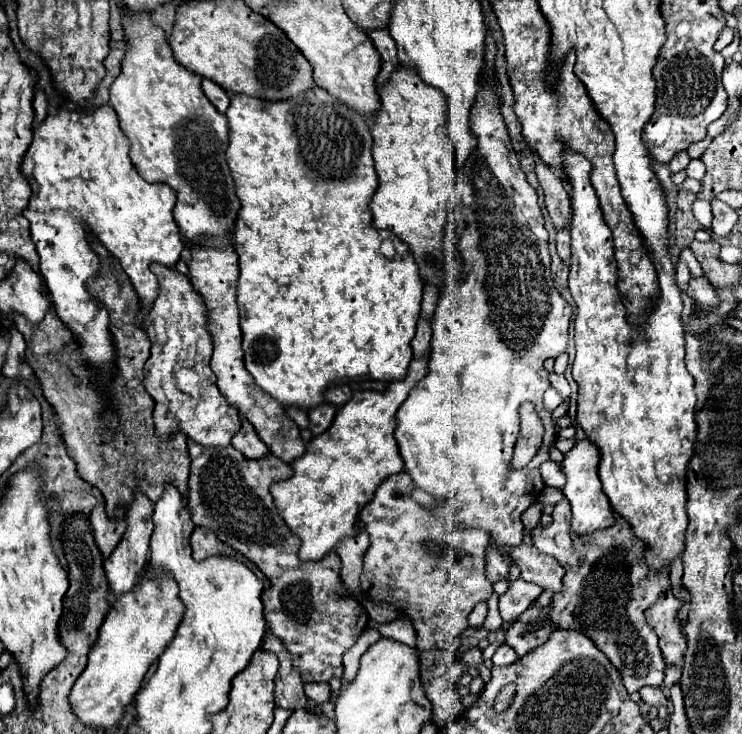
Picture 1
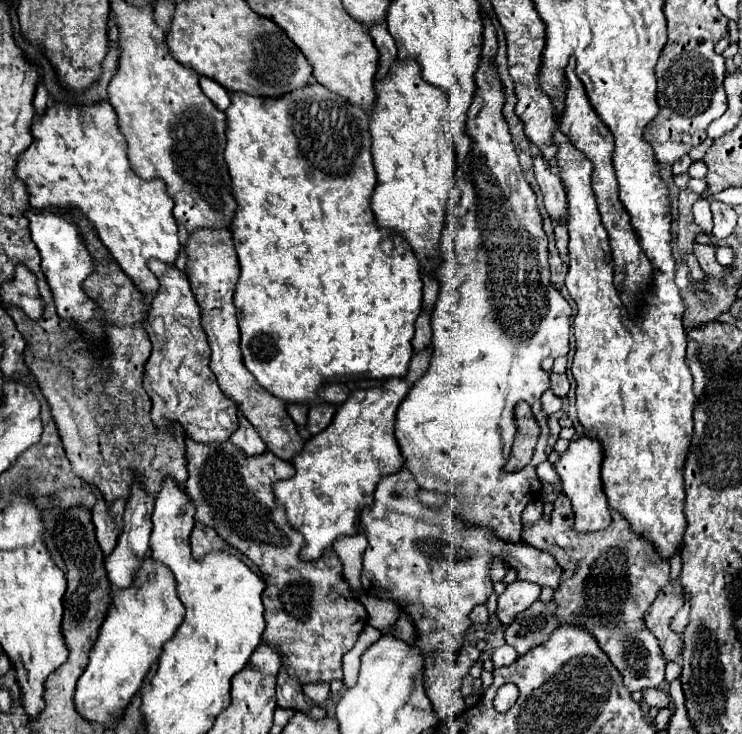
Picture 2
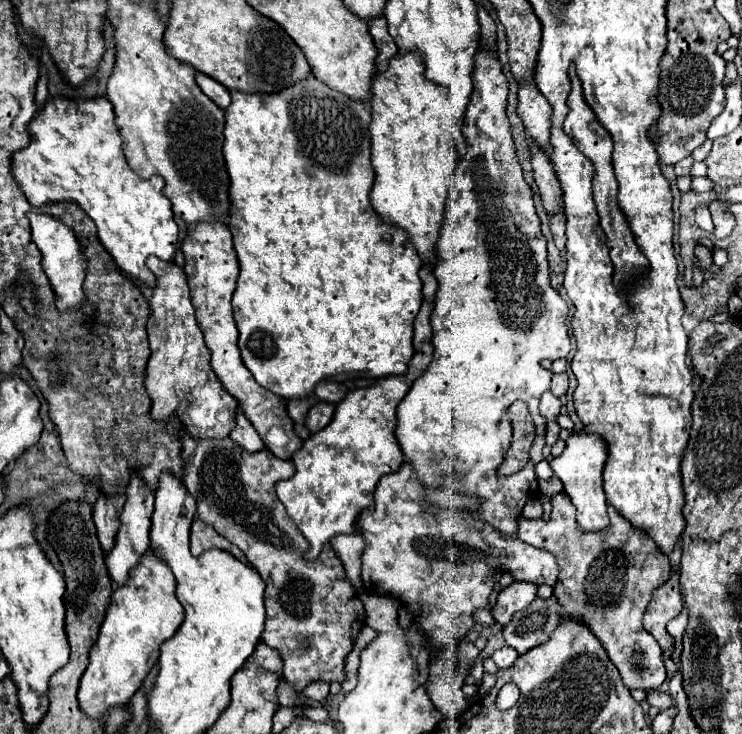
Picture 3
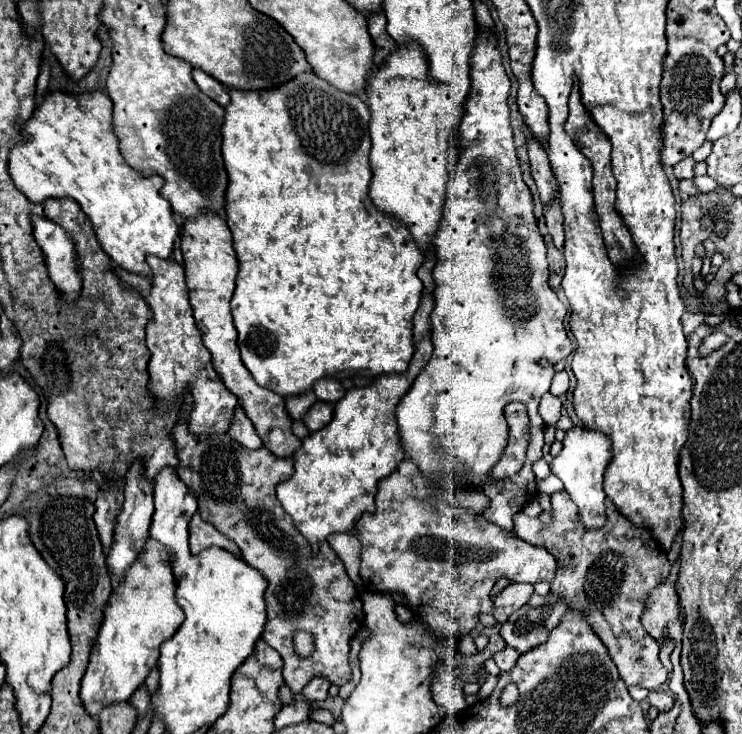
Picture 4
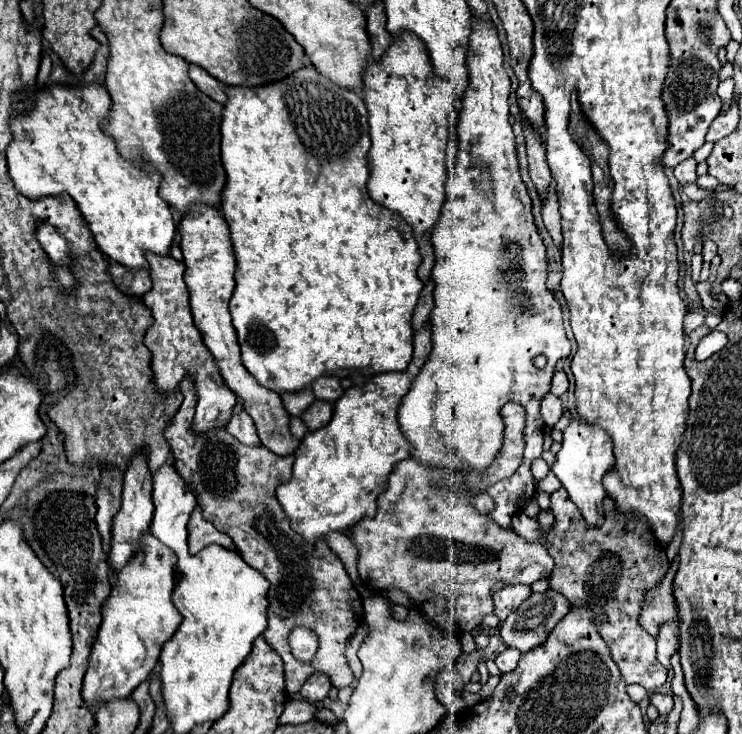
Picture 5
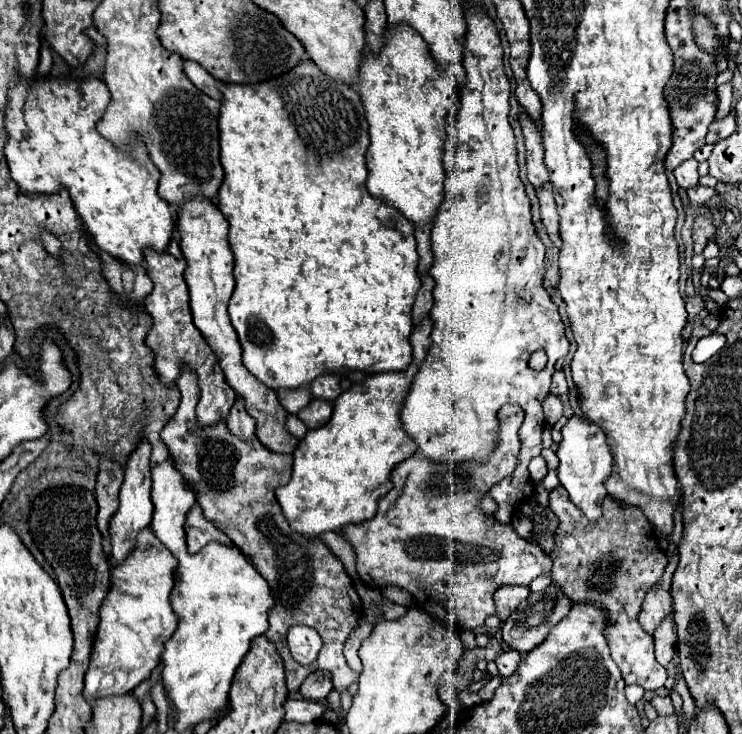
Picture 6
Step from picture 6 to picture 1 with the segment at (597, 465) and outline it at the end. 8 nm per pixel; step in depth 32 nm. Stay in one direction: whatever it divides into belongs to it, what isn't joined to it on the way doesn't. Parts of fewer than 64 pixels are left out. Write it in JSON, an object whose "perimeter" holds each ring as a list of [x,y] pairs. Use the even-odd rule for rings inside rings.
{"perimeter":[[[588,440],[576,442],[574,448],[562,460],[566,478],[568,478],[562,492],[568,498],[570,506],[572,506],[570,526],[572,526],[572,532],[576,532],[580,536],[592,534],[594,530],[600,530],[600,528],[608,528],[608,524],[616,524],[614,510],[612,510],[612,506],[608,502],[608,496],[604,494],[600,478],[598,478],[598,460],[600,460],[600,452],[598,452],[596,444],[588,442]]]}

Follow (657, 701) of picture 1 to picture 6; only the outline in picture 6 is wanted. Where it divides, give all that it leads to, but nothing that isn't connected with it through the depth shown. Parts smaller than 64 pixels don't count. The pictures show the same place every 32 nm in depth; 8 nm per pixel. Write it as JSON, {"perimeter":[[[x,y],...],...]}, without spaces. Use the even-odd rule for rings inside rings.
{"perimeter":[[[654,696],[654,698],[652,698],[652,706],[656,708],[656,712],[658,712],[660,716],[668,716],[668,714],[674,712],[670,696]]]}

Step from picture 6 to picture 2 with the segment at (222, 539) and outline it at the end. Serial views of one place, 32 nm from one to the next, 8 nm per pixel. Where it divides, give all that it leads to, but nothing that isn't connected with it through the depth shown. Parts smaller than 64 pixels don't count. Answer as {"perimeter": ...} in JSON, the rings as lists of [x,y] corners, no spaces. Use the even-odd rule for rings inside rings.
{"perimeter":[[[202,524],[194,526],[194,530],[190,534],[190,546],[192,546],[192,556],[196,560],[204,558],[208,552],[214,552],[214,550],[224,550],[224,552],[244,560],[242,552],[236,552],[236,548],[232,548],[230,544],[224,544],[224,540],[220,540],[220,536],[216,536],[216,532],[212,532],[212,528],[204,528]]]}

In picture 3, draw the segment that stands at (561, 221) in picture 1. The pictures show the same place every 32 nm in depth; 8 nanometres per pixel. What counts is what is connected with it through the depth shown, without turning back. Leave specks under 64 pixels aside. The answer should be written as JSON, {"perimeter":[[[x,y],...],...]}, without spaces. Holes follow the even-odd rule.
{"perimeter":[[[538,148],[532,150],[532,170],[534,170],[534,180],[540,188],[542,204],[546,208],[546,212],[550,212],[550,214],[560,212],[562,204],[564,204],[564,198],[562,198],[564,192],[562,192],[560,180],[552,168],[550,158]]]}

